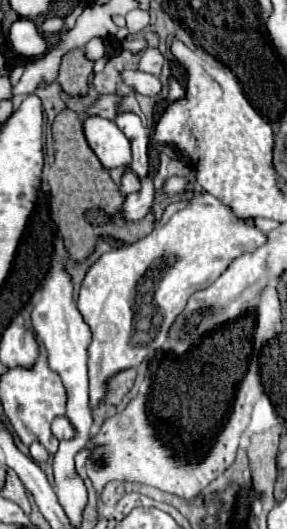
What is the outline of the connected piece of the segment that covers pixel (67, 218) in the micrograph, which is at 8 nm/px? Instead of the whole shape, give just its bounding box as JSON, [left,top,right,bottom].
[50,109,154,259]

